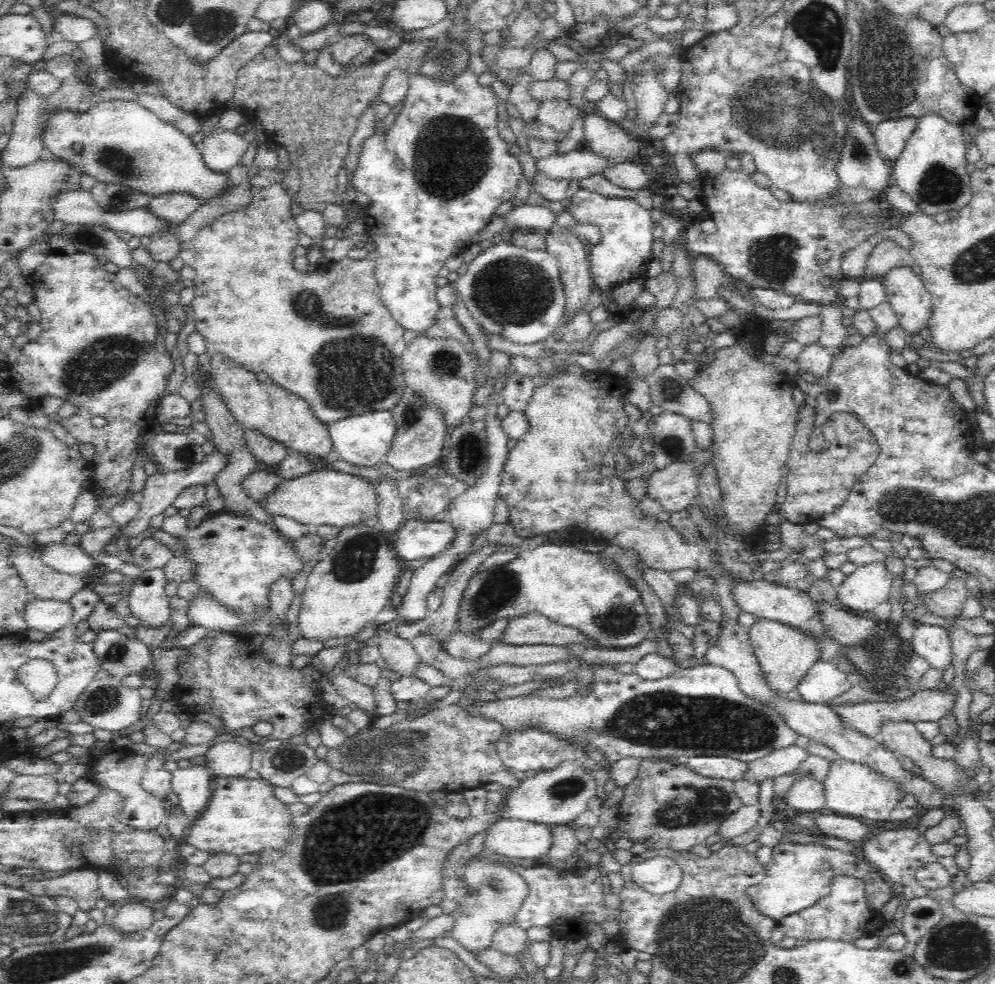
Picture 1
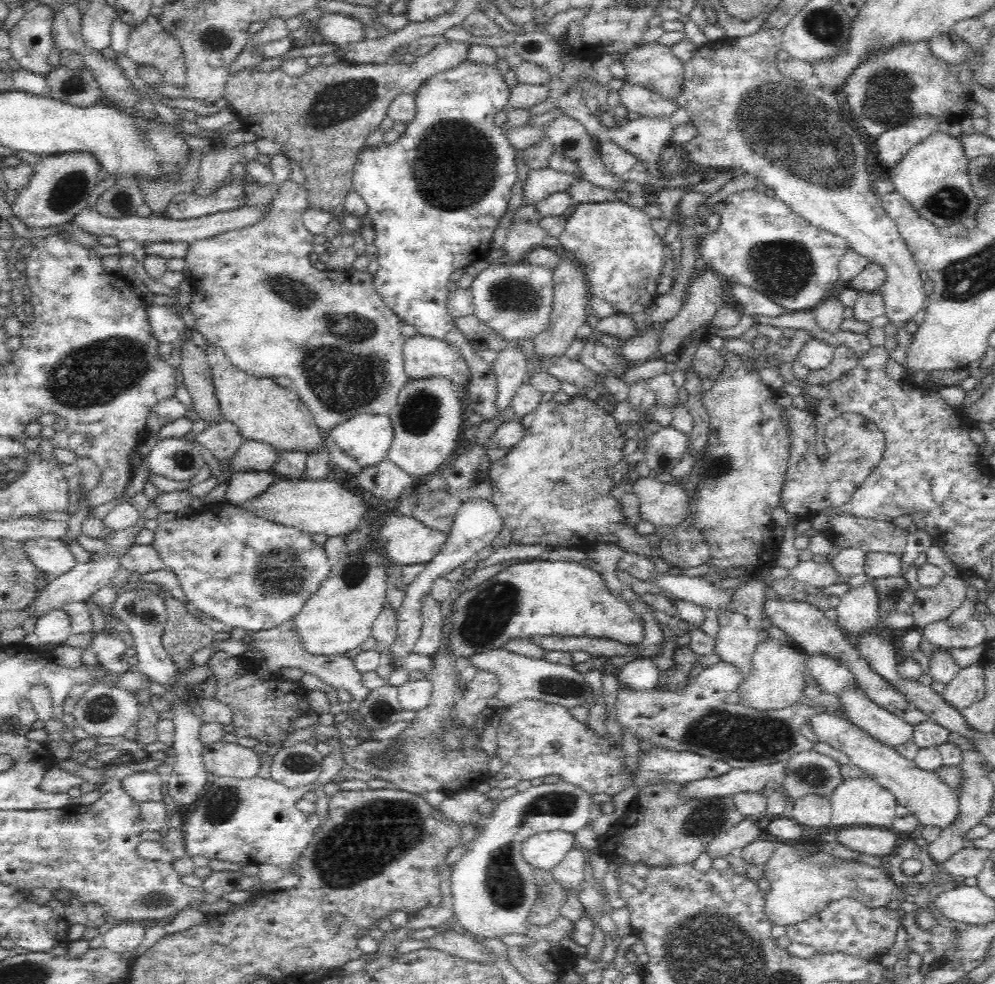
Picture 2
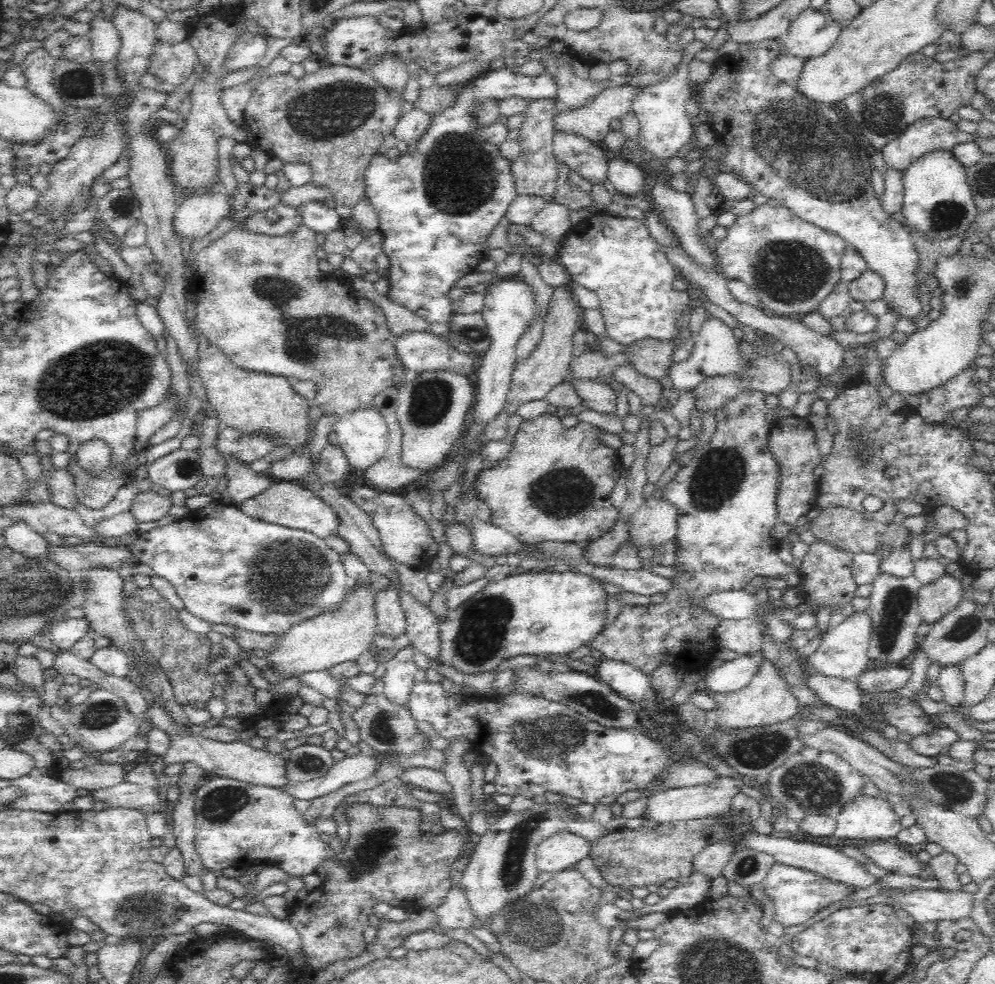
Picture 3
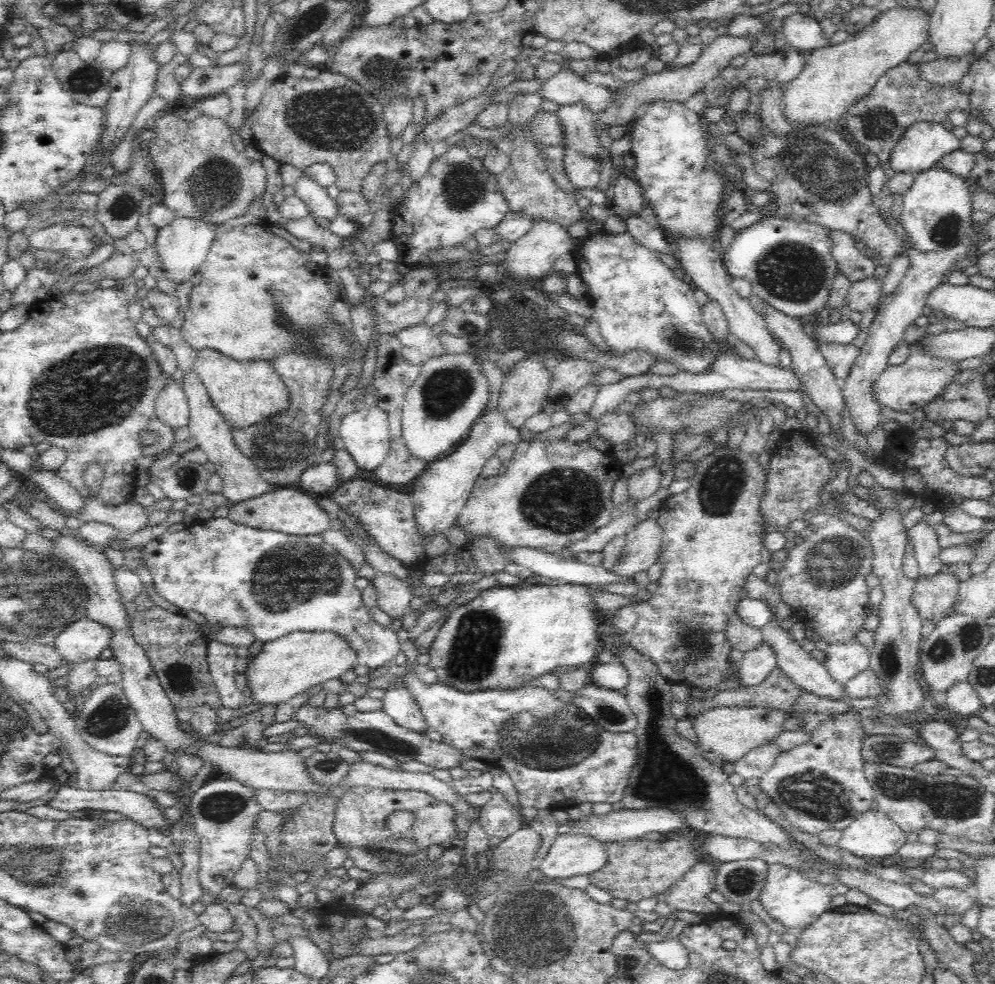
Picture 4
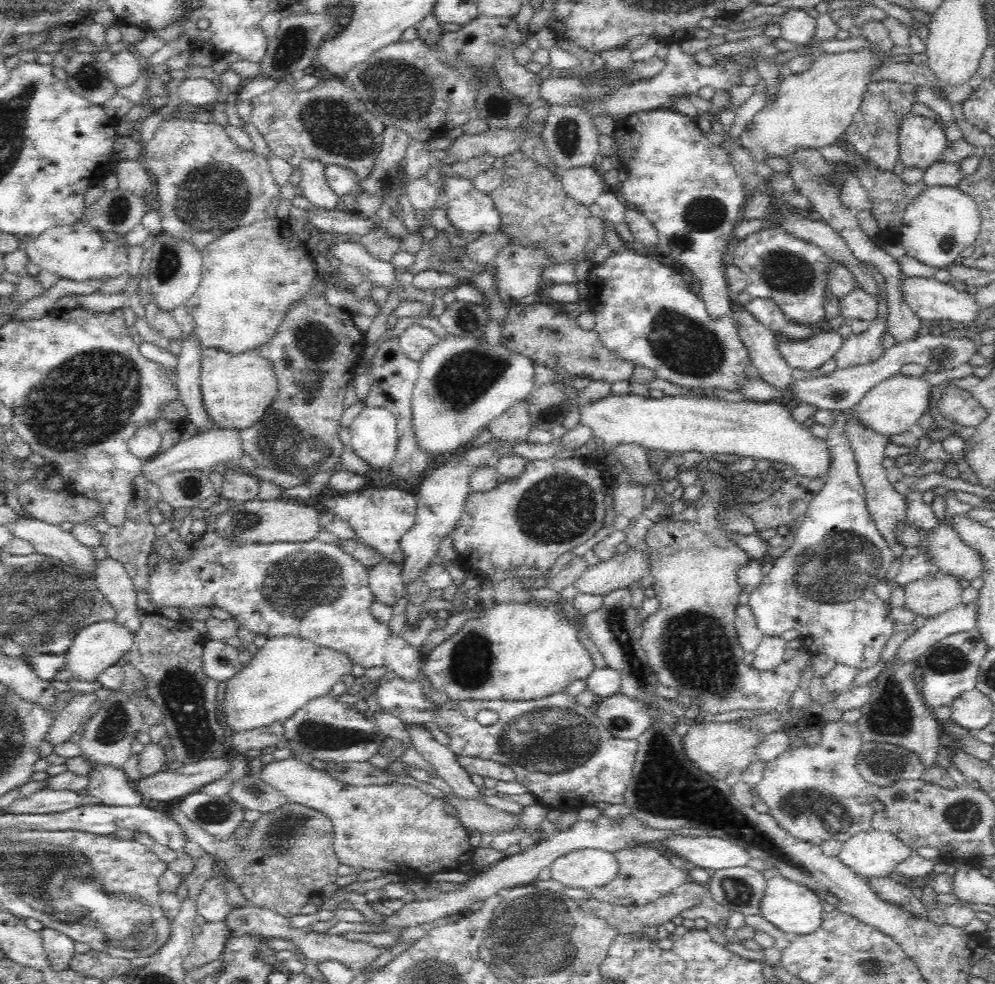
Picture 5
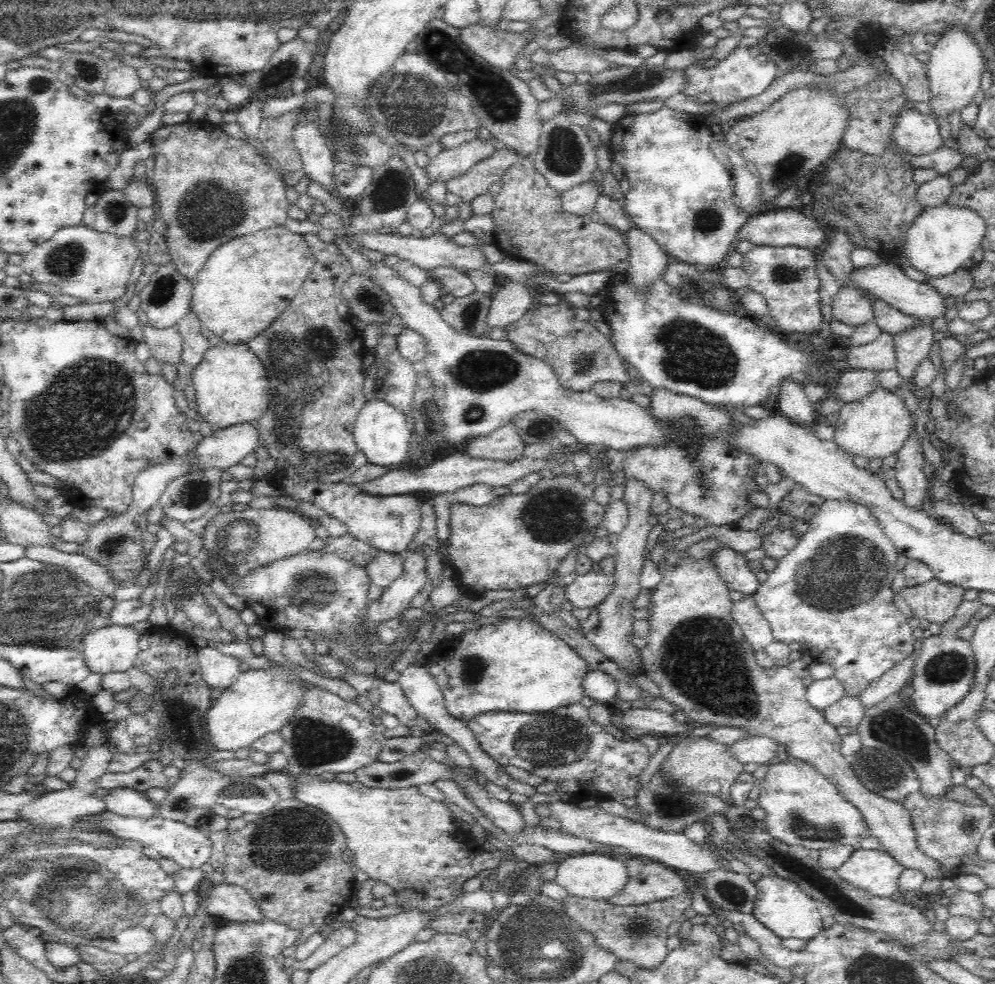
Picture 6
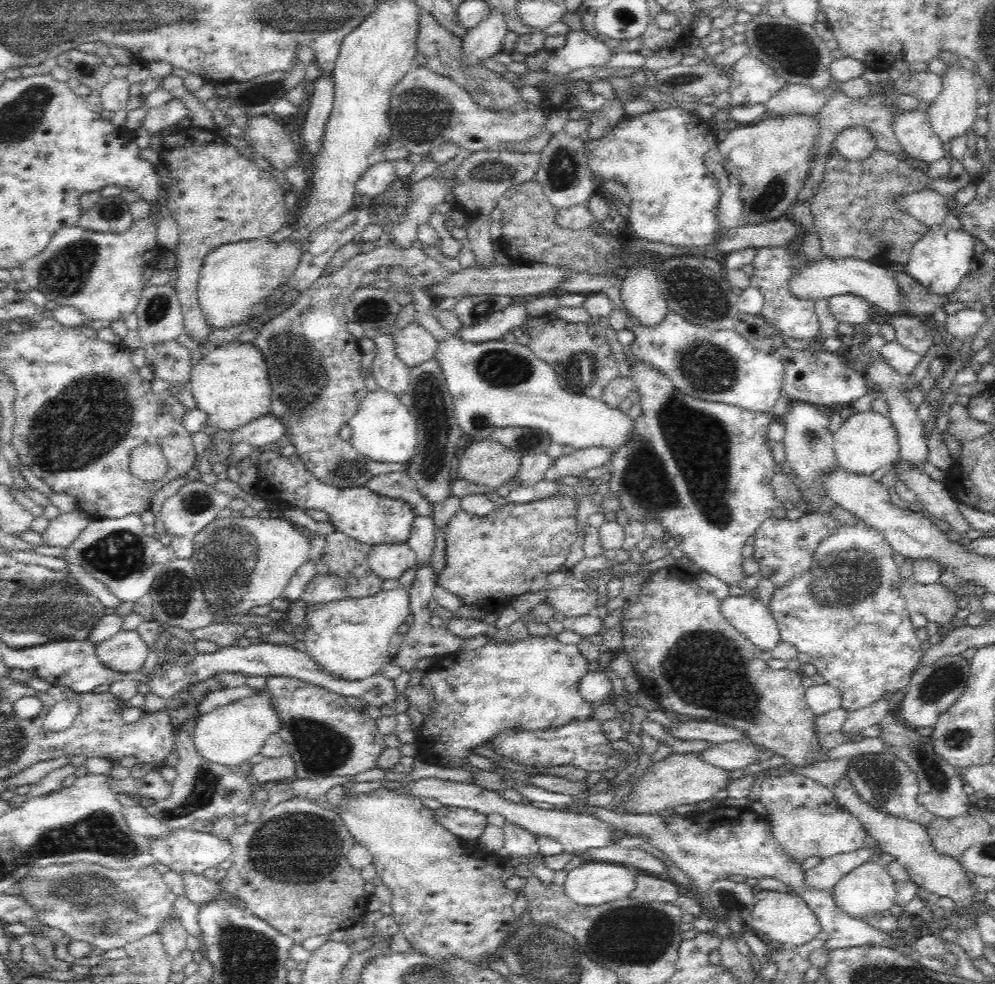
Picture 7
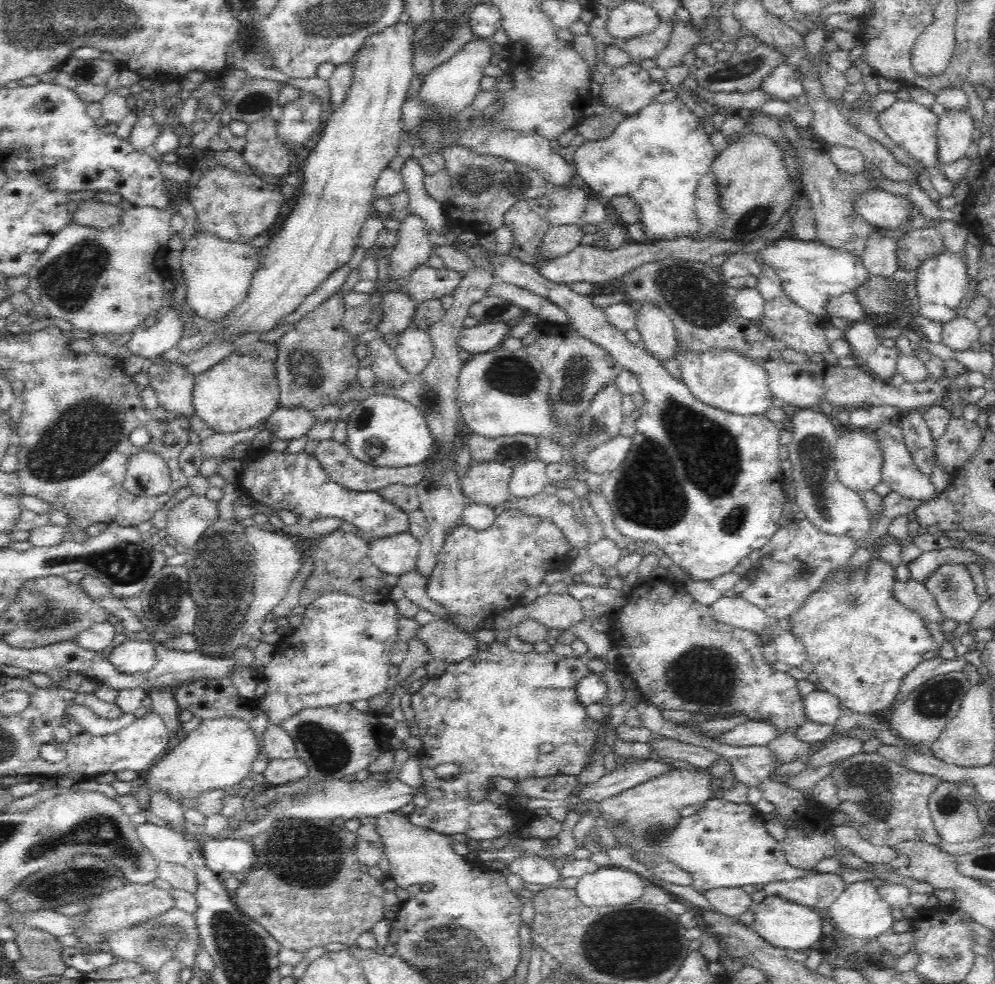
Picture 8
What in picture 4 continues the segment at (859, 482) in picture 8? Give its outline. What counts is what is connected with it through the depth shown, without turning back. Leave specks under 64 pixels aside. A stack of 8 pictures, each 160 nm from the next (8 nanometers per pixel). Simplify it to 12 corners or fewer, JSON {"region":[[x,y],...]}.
{"region":[[924,337],[888,365],[874,393],[912,413],[938,398],[960,372],[930,353]]}

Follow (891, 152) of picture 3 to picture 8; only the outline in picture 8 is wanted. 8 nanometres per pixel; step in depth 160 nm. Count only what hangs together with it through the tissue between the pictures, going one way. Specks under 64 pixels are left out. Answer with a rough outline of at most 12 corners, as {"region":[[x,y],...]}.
{"region":[[907,98],[877,114],[923,167],[937,168],[938,117]]}

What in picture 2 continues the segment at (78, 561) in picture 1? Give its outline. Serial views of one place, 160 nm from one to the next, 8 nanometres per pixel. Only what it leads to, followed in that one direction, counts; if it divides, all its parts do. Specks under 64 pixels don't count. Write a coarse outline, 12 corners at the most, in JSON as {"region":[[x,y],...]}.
{"region":[[60,540],[24,542],[31,563],[50,579],[76,566]]}

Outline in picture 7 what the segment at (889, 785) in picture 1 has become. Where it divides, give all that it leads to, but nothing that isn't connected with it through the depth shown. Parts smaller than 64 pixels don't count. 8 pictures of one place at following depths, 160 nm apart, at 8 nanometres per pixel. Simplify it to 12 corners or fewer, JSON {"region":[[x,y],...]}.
{"region":[[864,861],[832,892],[851,917],[896,909],[889,867]]}

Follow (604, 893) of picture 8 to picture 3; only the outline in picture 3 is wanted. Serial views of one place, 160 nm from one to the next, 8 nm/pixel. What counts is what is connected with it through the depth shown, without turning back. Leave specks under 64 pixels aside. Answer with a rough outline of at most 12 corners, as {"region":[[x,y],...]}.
{"region":[[560,832],[535,850],[539,873],[553,874],[590,856],[592,842]]}

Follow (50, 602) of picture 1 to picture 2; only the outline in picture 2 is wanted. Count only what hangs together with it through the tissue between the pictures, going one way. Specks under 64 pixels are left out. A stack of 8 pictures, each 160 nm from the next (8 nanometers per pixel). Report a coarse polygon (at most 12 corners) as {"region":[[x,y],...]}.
{"region":[[50,609],[26,633],[27,646],[61,643],[71,635],[63,609]]}

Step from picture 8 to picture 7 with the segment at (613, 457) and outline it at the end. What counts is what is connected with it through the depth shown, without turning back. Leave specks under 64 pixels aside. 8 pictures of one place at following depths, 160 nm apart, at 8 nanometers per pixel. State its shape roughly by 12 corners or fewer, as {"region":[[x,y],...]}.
{"region":[[590,447],[561,454],[544,479],[558,481],[606,469],[613,452]]}

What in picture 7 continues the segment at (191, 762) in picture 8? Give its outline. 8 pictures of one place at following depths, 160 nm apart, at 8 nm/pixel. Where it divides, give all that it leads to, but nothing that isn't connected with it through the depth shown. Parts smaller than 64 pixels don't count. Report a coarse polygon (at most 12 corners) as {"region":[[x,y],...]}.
{"region":[[270,687],[203,714],[203,760],[239,771],[282,727]]}

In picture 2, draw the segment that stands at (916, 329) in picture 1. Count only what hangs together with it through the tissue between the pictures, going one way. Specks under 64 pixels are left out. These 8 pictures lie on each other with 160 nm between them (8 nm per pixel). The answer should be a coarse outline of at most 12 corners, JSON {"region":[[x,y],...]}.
{"region":[[783,28],[683,64],[687,163],[740,168],[885,271],[925,284],[832,91],[777,68]]}

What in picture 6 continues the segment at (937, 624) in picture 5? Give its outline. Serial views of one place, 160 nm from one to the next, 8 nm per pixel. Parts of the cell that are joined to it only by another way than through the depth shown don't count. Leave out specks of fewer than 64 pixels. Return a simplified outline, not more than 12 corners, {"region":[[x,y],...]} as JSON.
{"region":[[919,644],[861,692],[866,710],[910,682]]}

